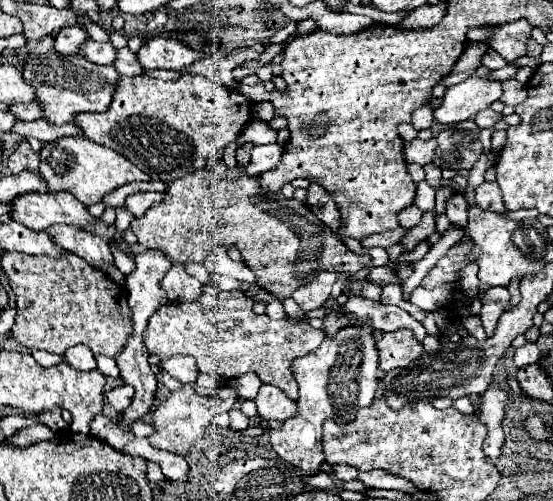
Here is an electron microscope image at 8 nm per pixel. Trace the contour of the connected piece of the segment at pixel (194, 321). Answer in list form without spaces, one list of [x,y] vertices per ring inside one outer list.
[[[202,286],[202,296],[194,304],[168,304],[160,306],[148,322],[146,330],[146,348],[150,354],[160,356],[162,360],[176,356],[176,354],[188,354],[196,360],[198,370],[202,374],[210,374],[214,378],[238,378],[240,374],[254,372],[260,376],[264,384],[274,384],[280,390],[286,392],[290,400],[298,400],[298,384],[290,372],[290,364],[298,356],[306,356],[314,348],[318,348],[324,340],[324,330],[314,330],[310,324],[292,324],[288,320],[272,320],[266,314],[258,316],[252,312],[252,300],[242,290],[230,290],[230,292],[214,292],[214,286]]]

